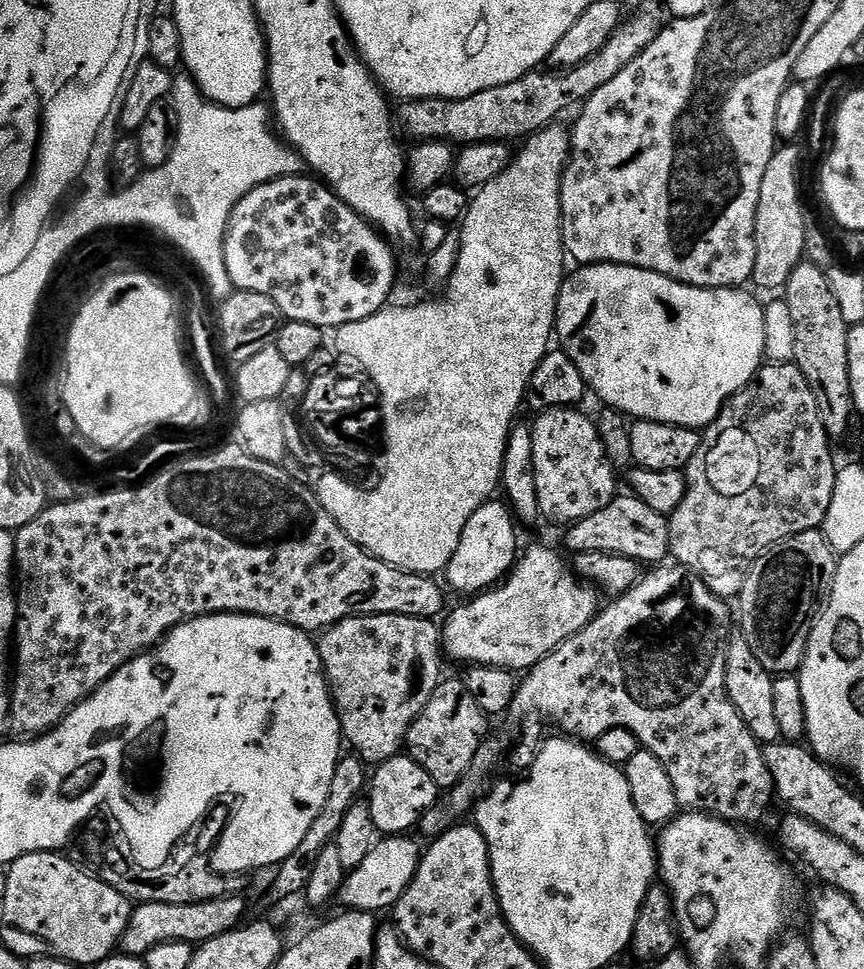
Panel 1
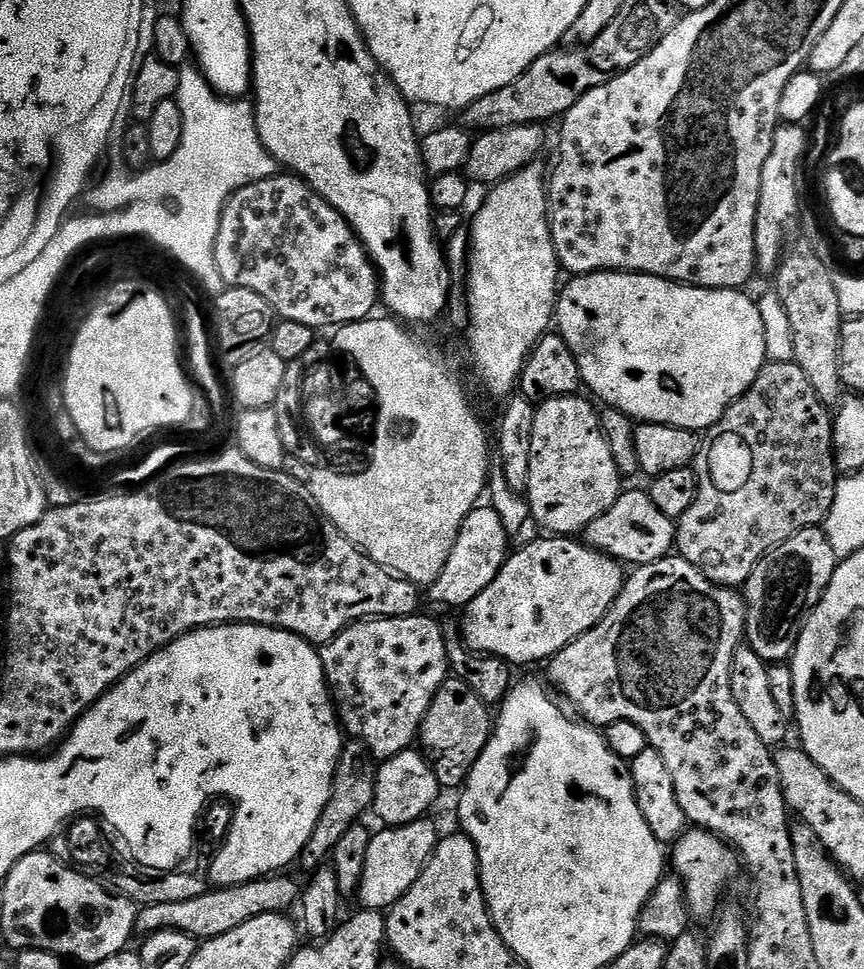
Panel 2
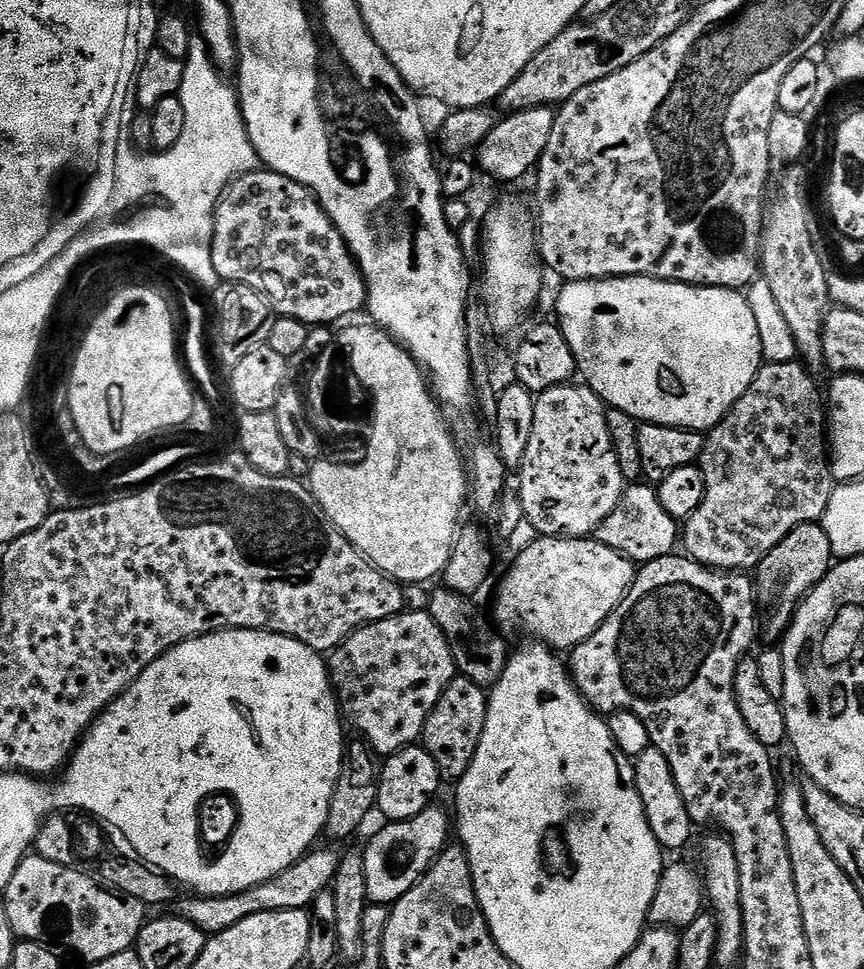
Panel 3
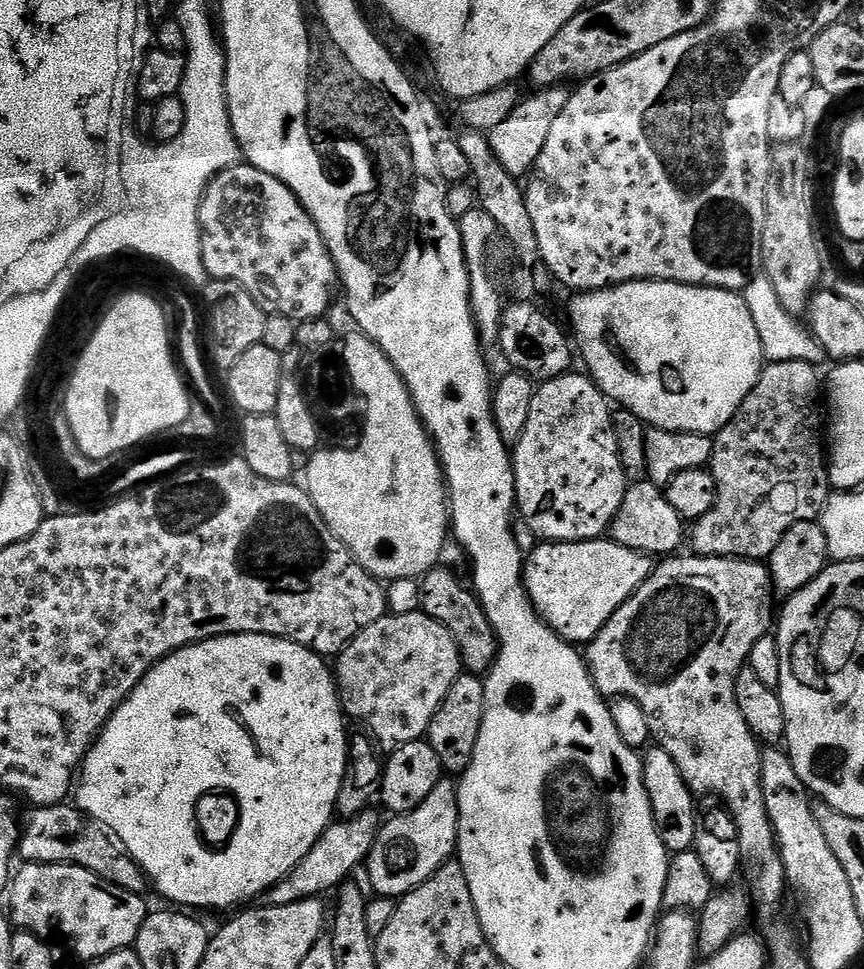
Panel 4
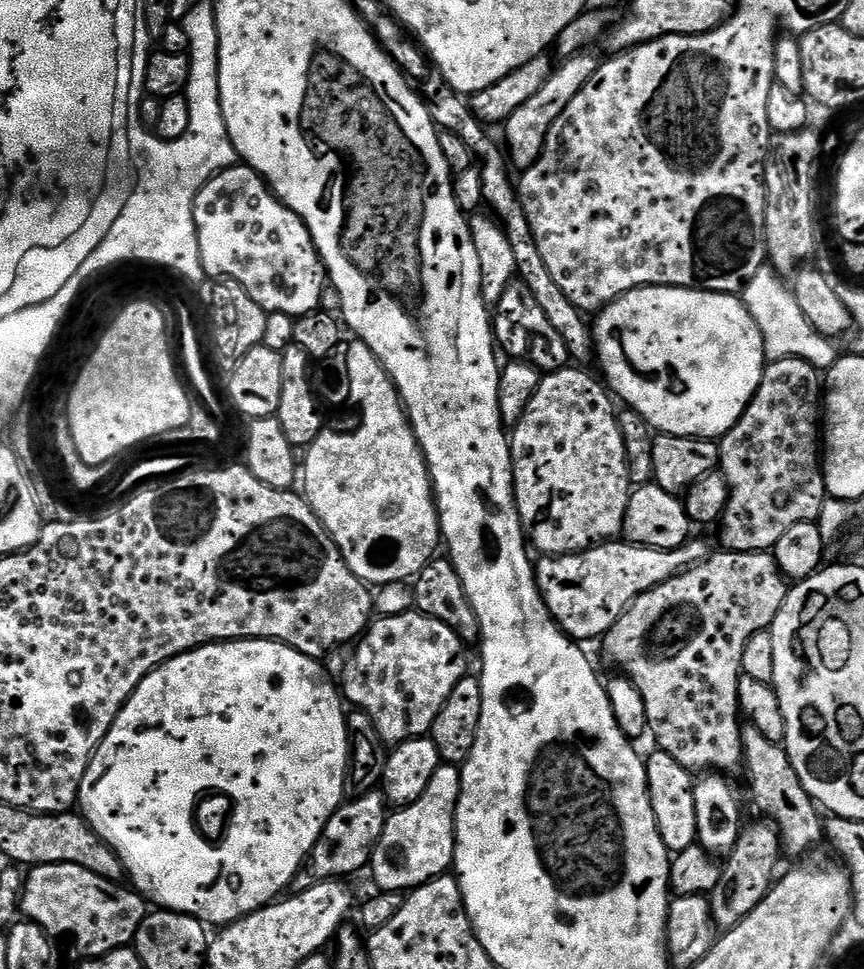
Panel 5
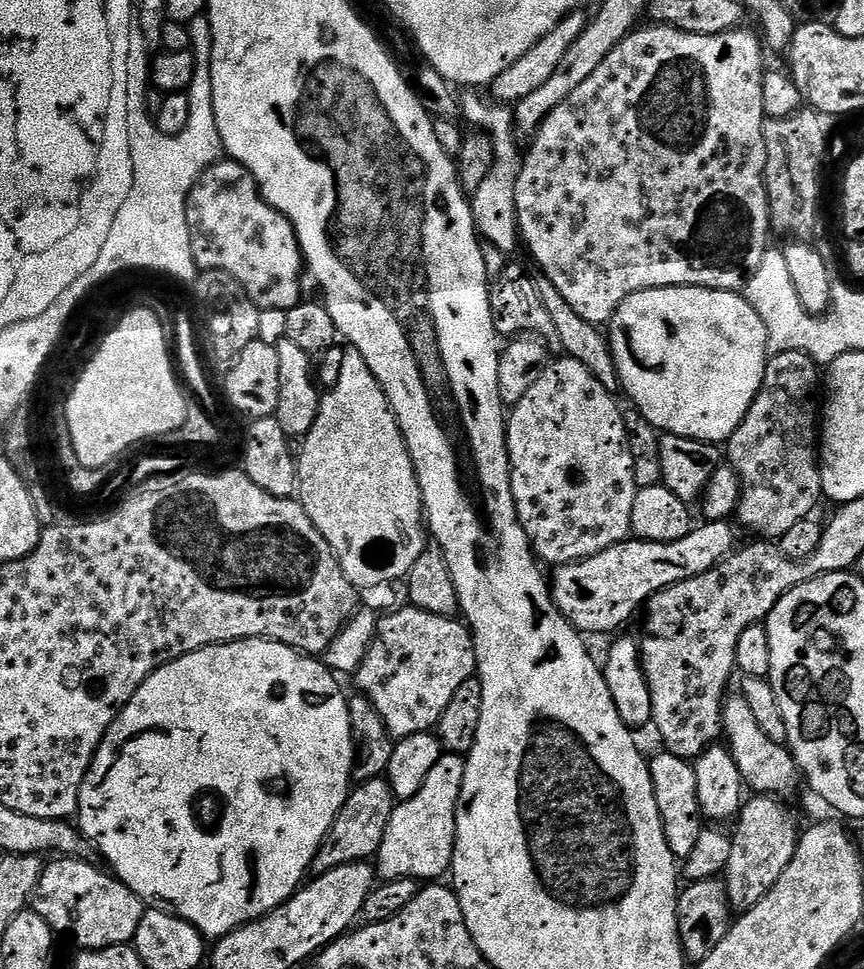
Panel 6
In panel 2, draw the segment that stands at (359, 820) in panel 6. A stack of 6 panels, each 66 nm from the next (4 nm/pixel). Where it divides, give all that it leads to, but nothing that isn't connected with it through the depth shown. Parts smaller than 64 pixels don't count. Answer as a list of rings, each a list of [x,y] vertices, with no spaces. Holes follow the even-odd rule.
[[[288,874],[264,876],[261,880],[251,880],[235,884],[229,888],[213,887],[198,898],[190,898],[190,902],[158,902],[143,905],[136,913],[136,932],[141,937],[149,936],[162,930],[176,930],[193,936],[197,942],[210,938],[218,938],[218,934],[226,934],[237,926],[250,922],[250,918],[258,918],[258,914],[287,913],[288,908],[297,907],[301,899],[302,884]]]

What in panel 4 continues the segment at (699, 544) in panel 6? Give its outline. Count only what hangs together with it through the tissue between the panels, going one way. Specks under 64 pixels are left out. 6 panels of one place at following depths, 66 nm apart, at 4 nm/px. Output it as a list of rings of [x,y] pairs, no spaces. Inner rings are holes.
[[[610,538],[583,540],[569,544],[540,542],[524,561],[524,588],[536,607],[536,613],[562,639],[573,646],[587,646],[610,622],[614,610],[626,602],[646,582],[654,560]]]

